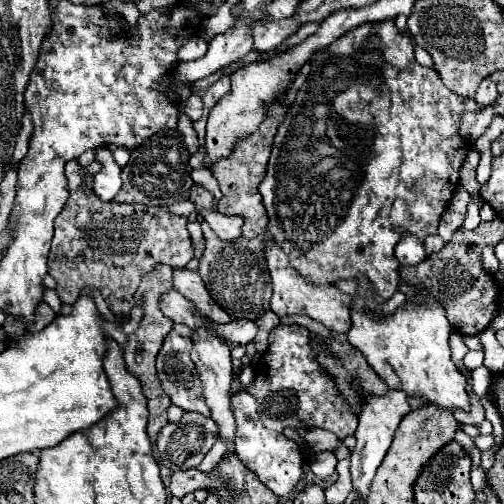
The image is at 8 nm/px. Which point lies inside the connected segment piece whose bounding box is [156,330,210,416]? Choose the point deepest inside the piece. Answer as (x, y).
(176, 371)

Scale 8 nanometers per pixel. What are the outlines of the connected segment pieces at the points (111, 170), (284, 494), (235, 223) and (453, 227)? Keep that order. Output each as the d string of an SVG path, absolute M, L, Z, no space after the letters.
M106 146L96 148L94 160L102 166L102 170L94 174L94 188L92 190L96 192L96 196L100 200L112 202L122 186L122 178L120 178L122 168L116 164L116 160L112 158L112 152Z
M244 390L234 394L234 418L238 420L236 432L238 458L244 460L246 468L250 468L260 478L260 482L266 484L278 498L290 498L304 474L304 456L300 446L294 440L286 438L284 434L268 430L260 420L258 402Z
M204 210L200 214L220 240L234 240L242 234L242 216L224 216L210 210Z
M448 210L440 222L440 228L438 228L438 236L444 240L444 244L448 244L452 240L452 234L462 226L462 216L456 214L454 210Z

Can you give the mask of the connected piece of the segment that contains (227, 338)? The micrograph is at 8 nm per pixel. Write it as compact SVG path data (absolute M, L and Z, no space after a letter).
M232 320L230 324L218 326L218 336L230 346L248 344L250 340L254 340L256 332L258 332L258 326L252 320Z

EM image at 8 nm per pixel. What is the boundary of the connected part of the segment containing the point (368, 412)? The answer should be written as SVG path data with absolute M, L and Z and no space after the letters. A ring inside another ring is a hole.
M390 390L386 396L374 396L374 394L368 394L368 396L370 396L370 400L366 400L366 404L362 404L362 412L358 412L358 428L356 428L358 444L352 452L352 464L350 464L352 486L356 490L360 490L362 498L366 498L370 492L370 482L372 482L378 466L382 464L382 460L390 448L392 436L394 436L400 420L406 414L410 414L410 410L412 410L404 392Z

